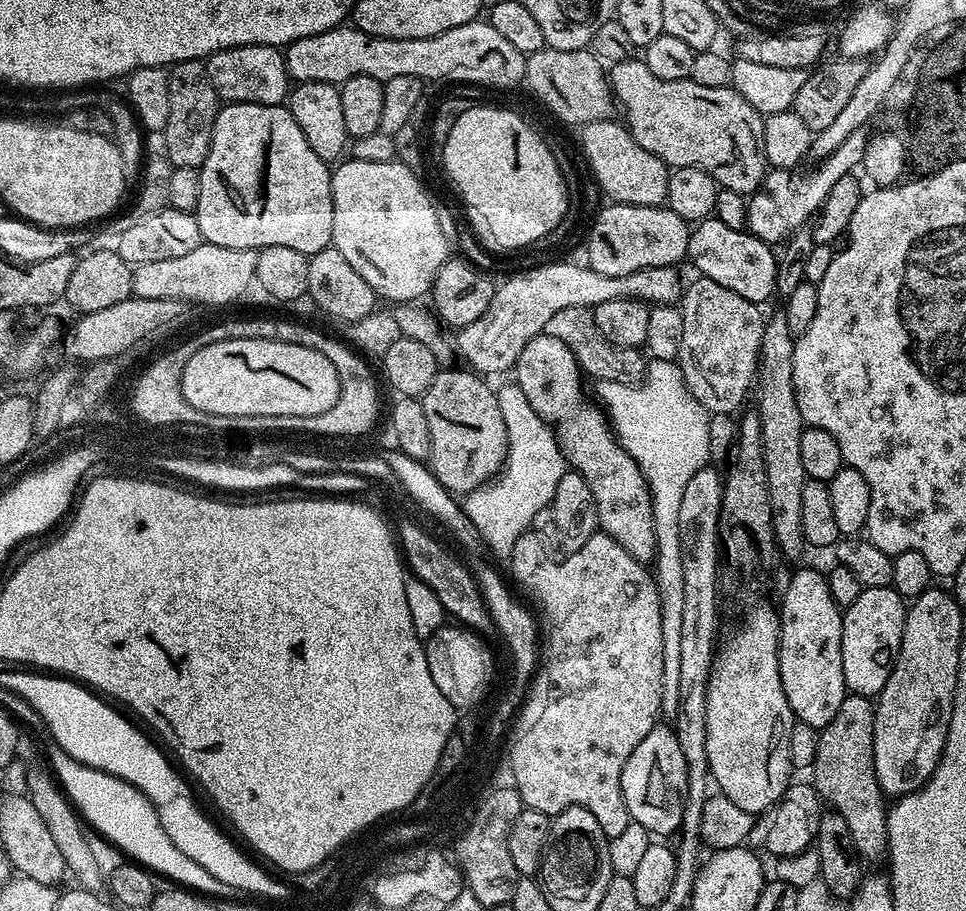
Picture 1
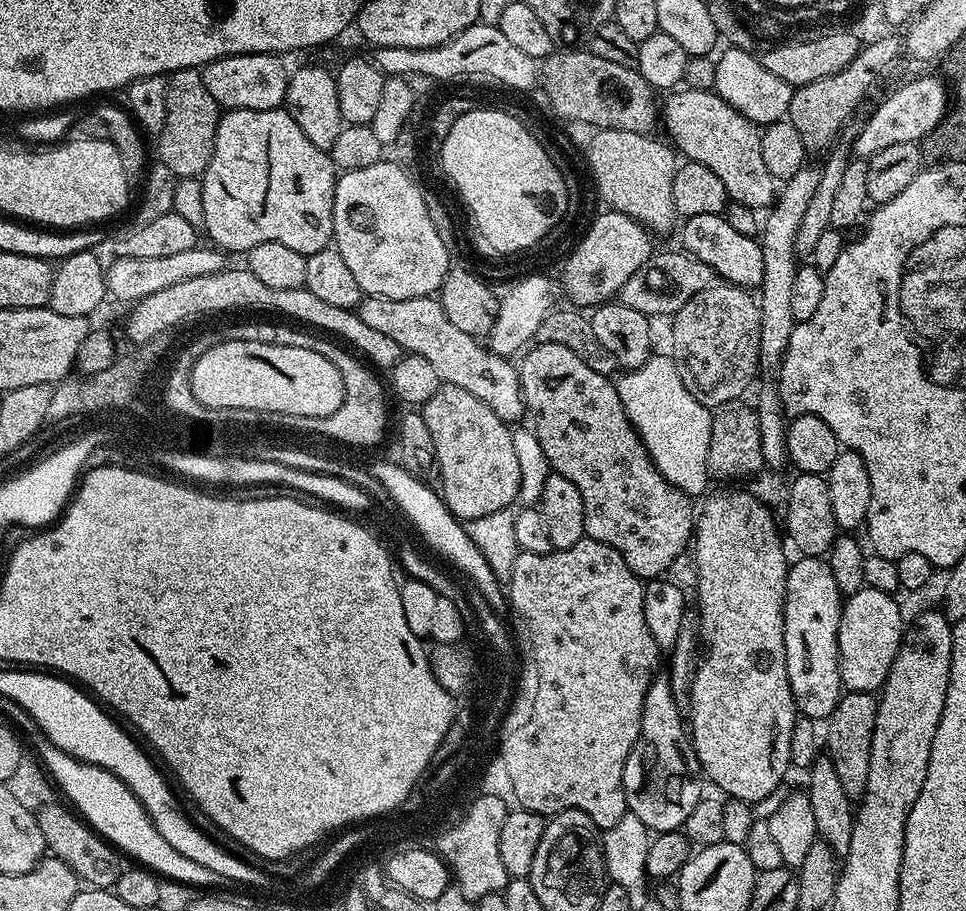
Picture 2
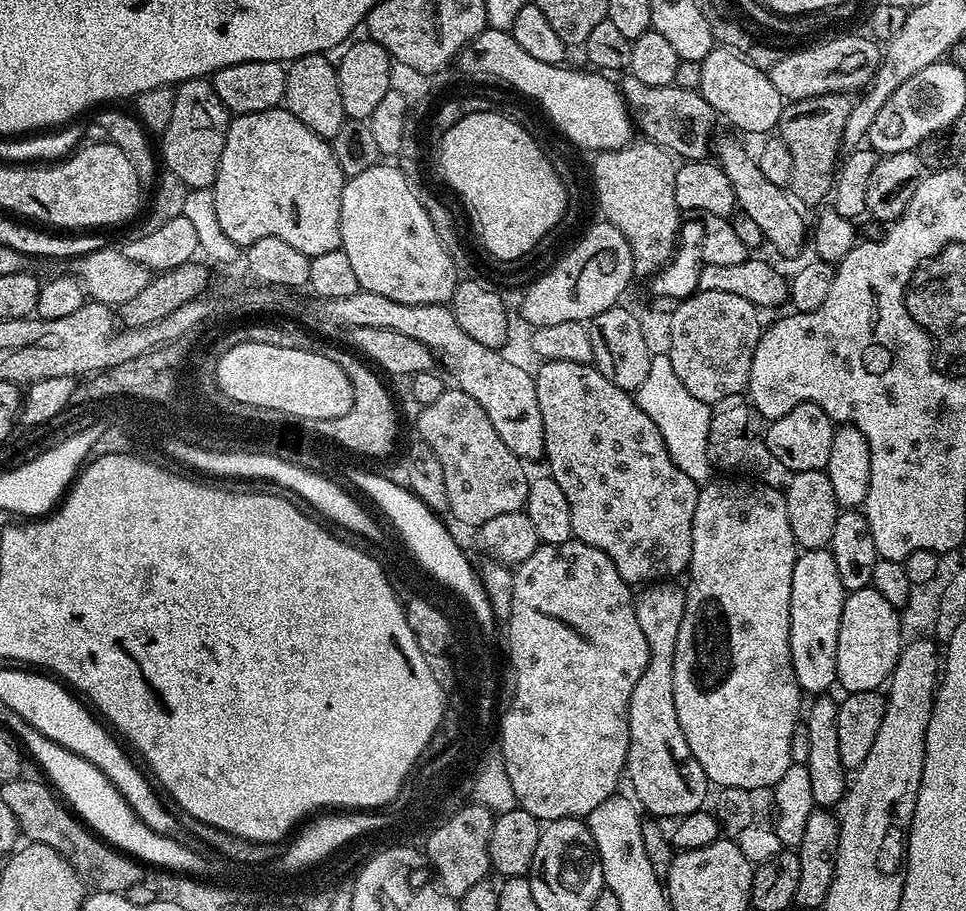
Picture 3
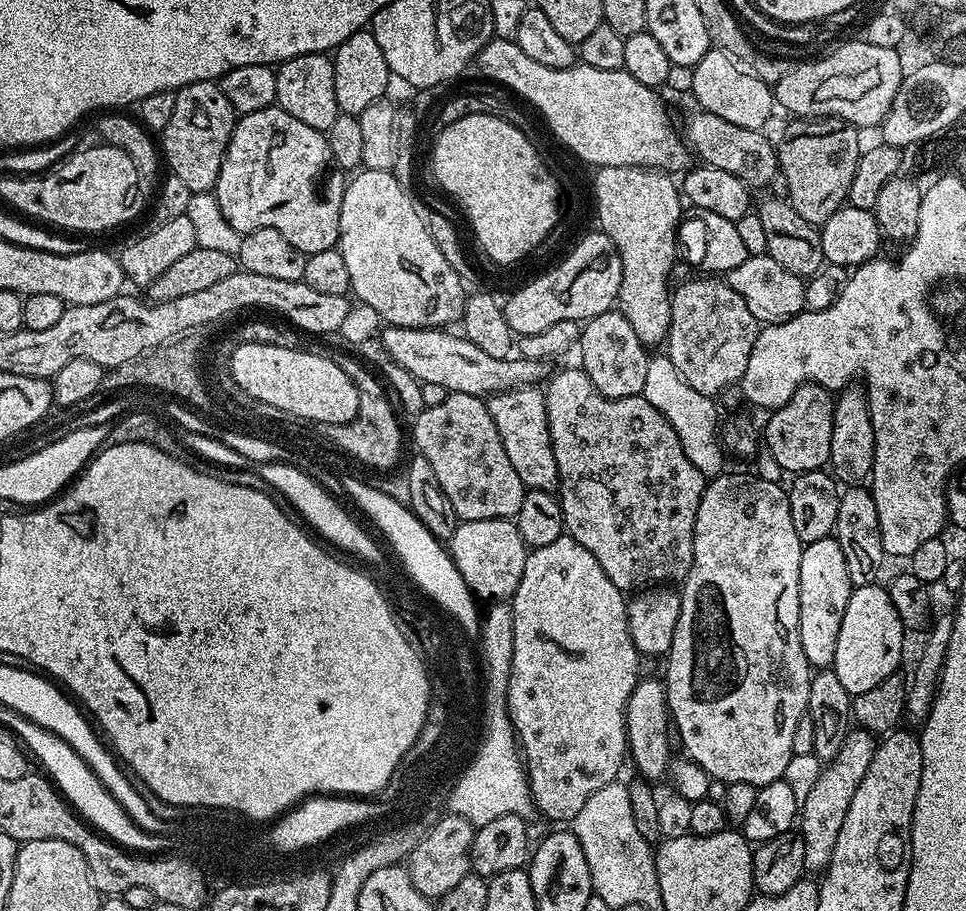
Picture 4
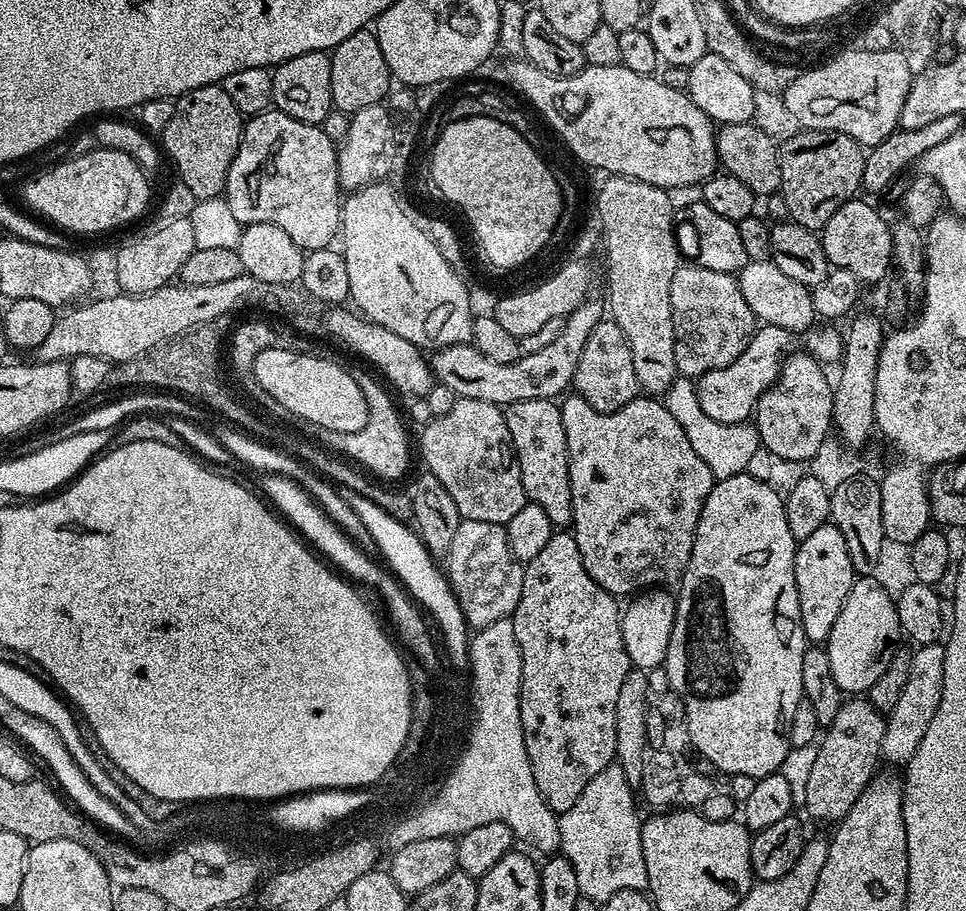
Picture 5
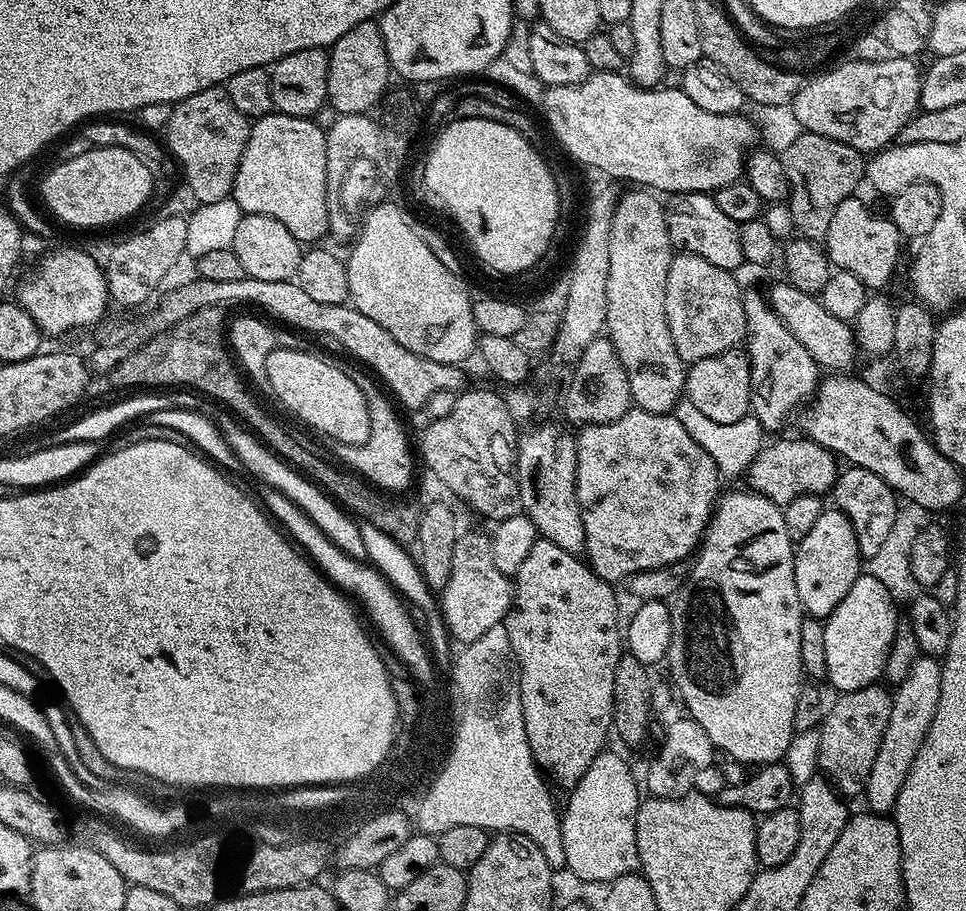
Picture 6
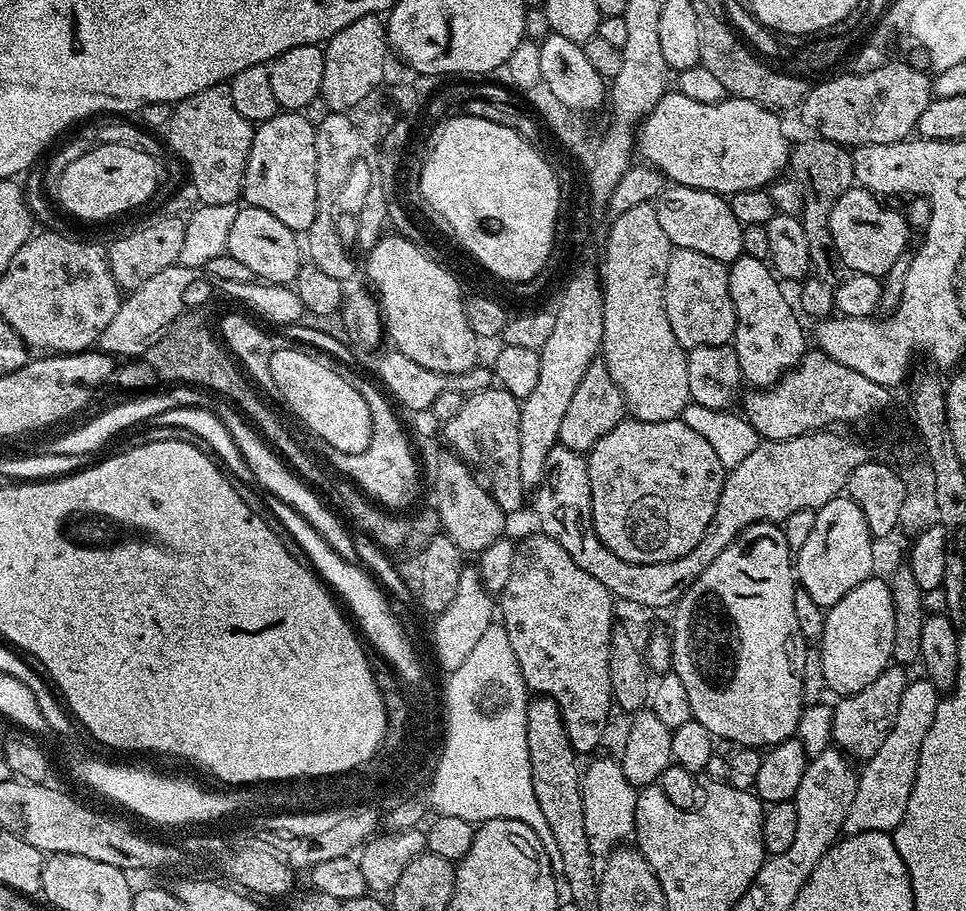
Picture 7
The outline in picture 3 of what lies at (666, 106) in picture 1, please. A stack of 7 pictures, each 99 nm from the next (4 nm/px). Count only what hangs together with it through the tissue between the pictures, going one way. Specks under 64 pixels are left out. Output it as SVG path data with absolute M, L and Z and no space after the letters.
M728 136L720 145L718 144L714 148L714 160L726 174L726 178L730 178L730 186L734 186L737 209L750 214L750 219L760 227L769 245L773 244L784 256L794 255L803 244L806 244L804 216L799 212L801 209L797 201L785 189L774 186L774 182L768 181L762 174L759 159L744 149L742 141Z

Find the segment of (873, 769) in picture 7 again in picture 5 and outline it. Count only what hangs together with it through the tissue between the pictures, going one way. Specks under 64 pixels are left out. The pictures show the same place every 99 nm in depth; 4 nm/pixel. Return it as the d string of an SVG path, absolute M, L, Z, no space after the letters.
M922 644L915 651L911 653L910 675L906 677L902 695L894 705L894 710L887 713L884 722L886 734L882 734L880 747L881 757L899 766L907 765L908 760L914 758L914 750L918 750L918 742L922 742L922 734L926 734L926 726L930 726L930 721L934 719L938 702L942 702L942 678L946 662L944 644Z

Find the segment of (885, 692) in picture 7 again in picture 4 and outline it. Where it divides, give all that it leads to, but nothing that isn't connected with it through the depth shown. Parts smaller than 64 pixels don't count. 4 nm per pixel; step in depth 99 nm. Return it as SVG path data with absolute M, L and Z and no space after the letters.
M849 731L838 754L833 760L827 761L826 766L821 767L819 778L799 805L798 834L804 840L806 850L804 867L809 873L820 874L827 868L834 854L834 842L838 842L838 830L842 830L846 810L850 810L850 798L854 798L854 790L858 790L858 782L862 782L862 774L866 774L874 758L877 743L877 737L871 732Z

